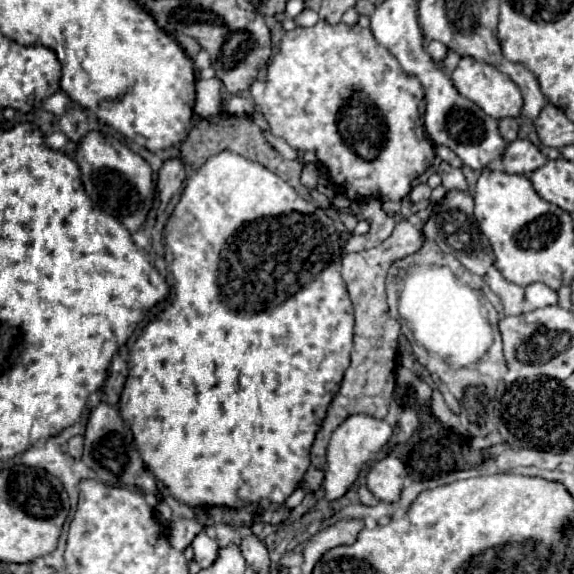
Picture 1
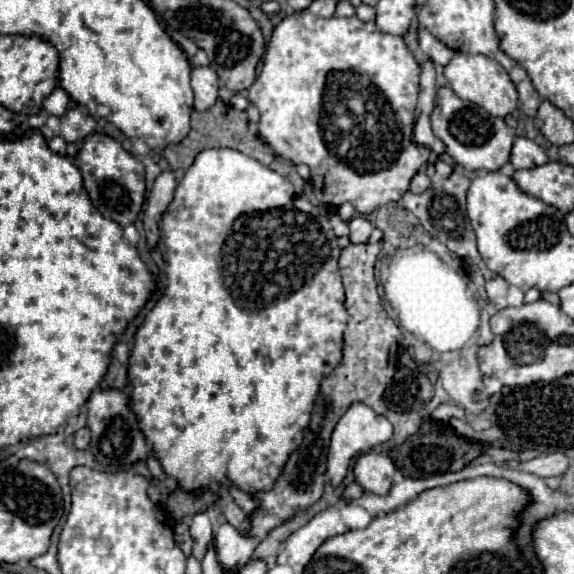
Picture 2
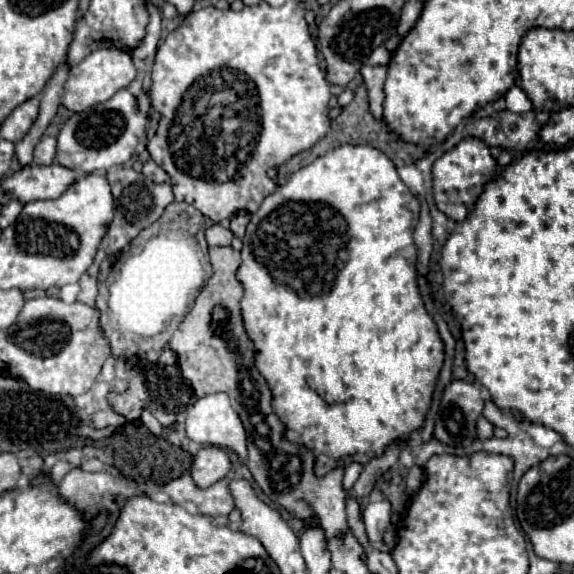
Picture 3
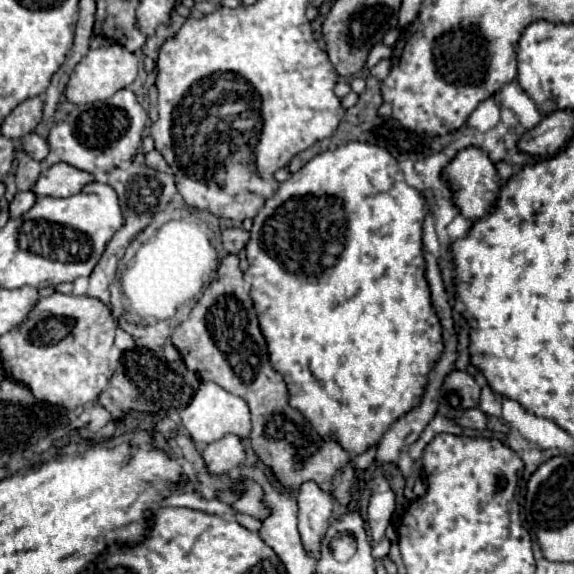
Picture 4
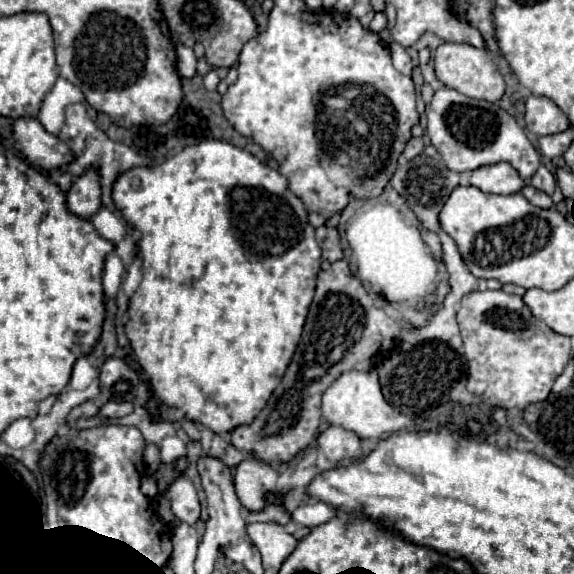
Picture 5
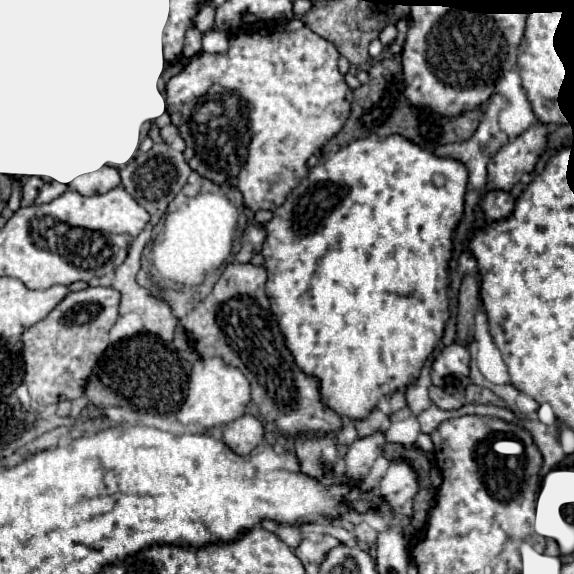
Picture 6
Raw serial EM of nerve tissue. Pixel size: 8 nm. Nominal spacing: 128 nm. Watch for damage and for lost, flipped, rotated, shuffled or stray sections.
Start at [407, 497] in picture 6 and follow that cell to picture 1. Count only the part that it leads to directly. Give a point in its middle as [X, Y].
[204, 551]

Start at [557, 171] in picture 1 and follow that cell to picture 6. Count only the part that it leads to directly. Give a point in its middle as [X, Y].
[89, 179]

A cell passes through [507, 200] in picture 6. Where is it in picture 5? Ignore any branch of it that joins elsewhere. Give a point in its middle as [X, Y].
[83, 199]

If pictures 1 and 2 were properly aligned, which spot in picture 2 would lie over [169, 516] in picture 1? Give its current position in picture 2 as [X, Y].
[169, 516]

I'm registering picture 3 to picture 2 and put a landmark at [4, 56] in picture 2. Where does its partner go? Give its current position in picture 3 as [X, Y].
[569, 56]

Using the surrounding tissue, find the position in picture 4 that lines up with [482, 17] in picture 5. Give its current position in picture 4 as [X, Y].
[91, 17]

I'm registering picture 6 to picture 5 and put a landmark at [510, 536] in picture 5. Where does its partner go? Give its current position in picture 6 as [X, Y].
[63, 536]

